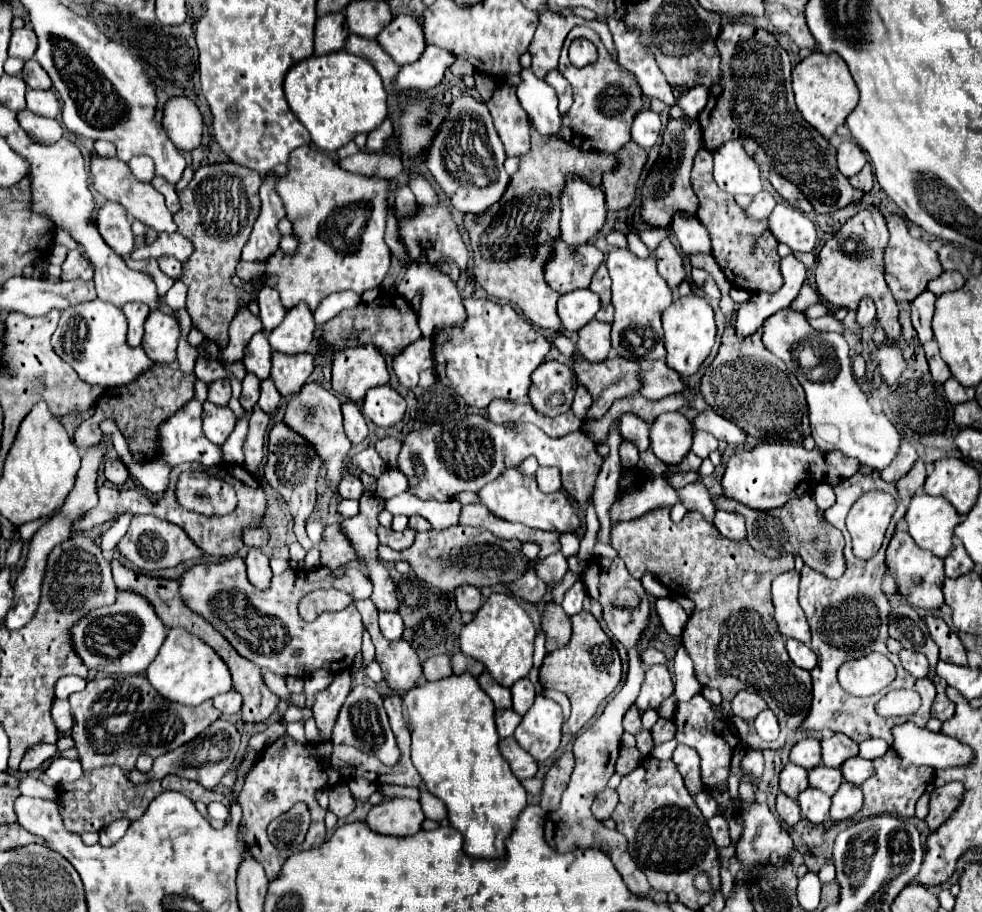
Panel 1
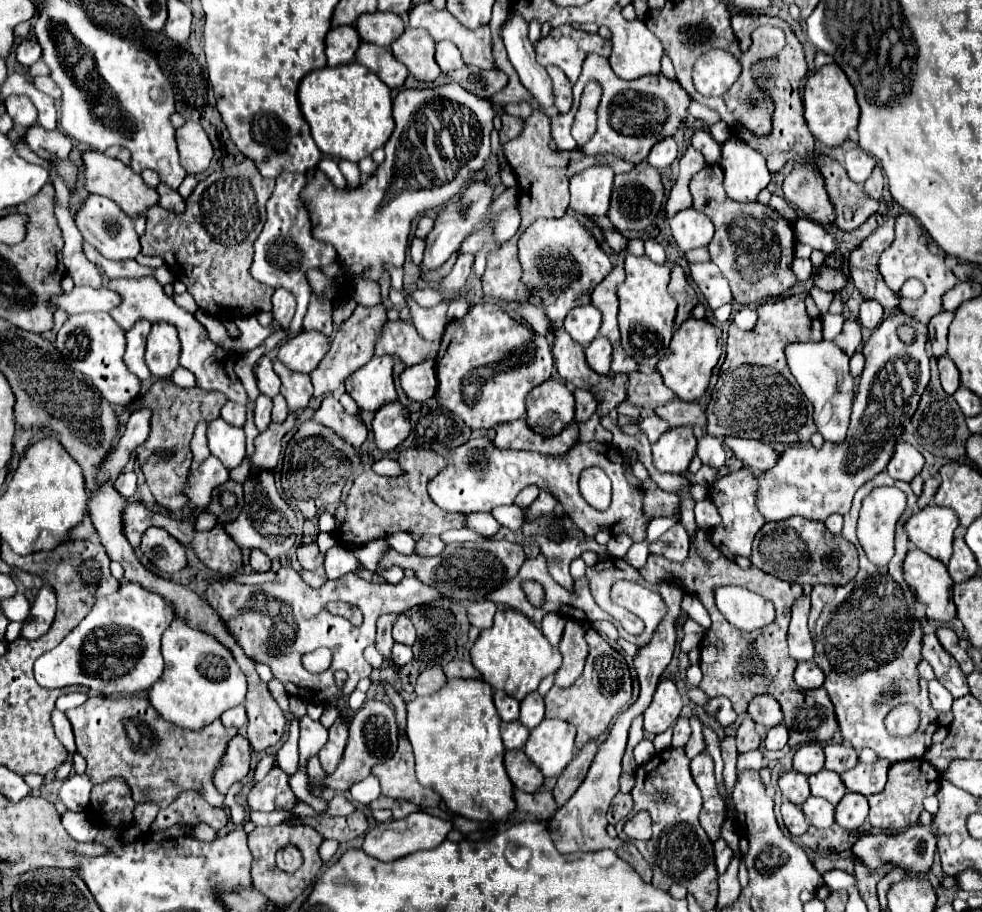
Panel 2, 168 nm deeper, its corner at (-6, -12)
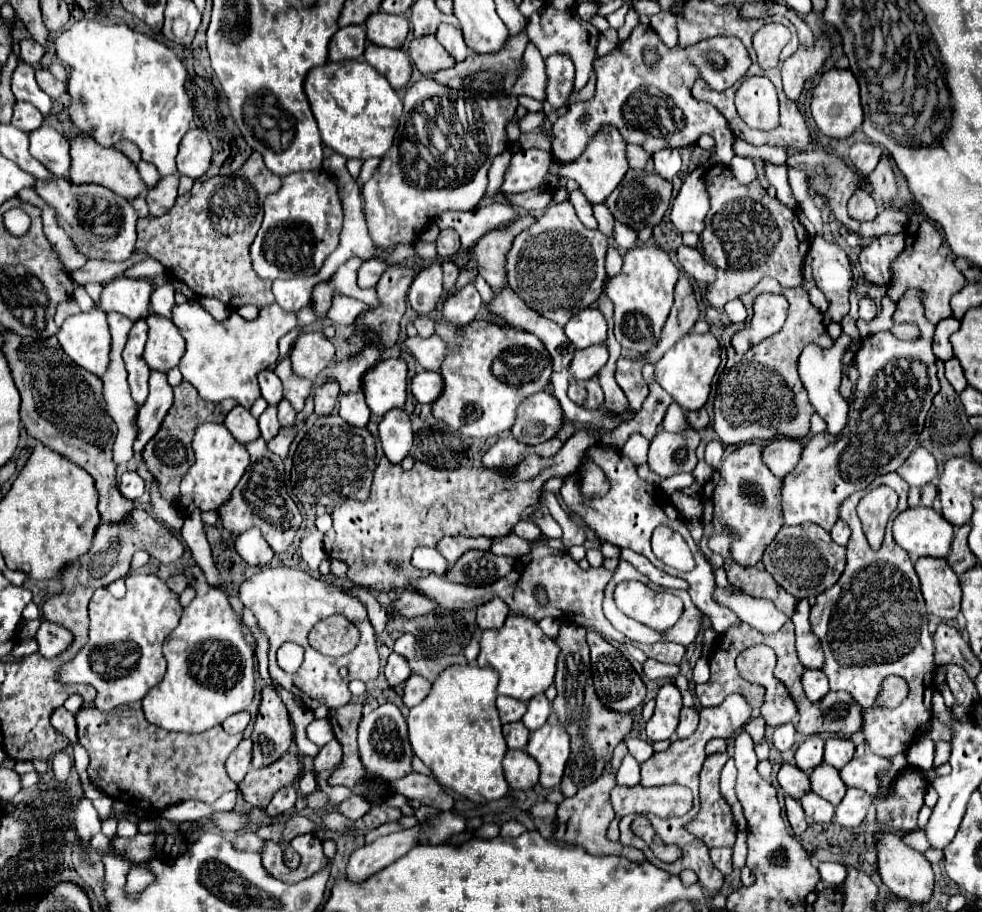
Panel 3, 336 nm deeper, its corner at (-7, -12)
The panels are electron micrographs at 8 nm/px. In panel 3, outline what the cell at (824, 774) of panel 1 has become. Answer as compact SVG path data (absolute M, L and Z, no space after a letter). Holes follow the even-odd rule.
M827 763L817 765L809 773L809 781L811 781L811 791L815 791L817 795L821 795L823 799L827 799L833 805L839 805L841 797L847 791L845 783L839 777L839 771Z

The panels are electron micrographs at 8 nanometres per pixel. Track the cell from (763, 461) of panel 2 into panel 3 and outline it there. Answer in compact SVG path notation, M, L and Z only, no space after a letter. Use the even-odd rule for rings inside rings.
M781 439L765 447L763 461L777 477L783 479L797 467L801 453L803 453L803 443L799 439Z

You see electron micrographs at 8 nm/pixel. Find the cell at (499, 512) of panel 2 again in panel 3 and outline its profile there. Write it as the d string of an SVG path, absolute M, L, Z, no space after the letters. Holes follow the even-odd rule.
M519 521L513 533L525 541L535 541L541 537L541 529L533 521Z

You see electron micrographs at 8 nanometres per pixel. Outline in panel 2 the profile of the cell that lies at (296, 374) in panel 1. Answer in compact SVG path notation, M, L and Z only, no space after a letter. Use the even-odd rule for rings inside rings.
M278 359L274 361L274 371L282 381L280 393L284 395L284 399L288 401L290 411L298 411L304 409L312 397L312 381L308 373L298 373L288 369L284 363L280 363Z

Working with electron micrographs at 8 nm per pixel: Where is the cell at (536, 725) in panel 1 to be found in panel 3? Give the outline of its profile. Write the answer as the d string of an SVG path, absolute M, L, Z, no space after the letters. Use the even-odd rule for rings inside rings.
M543 725L541 729L529 735L527 753L539 763L541 777L539 785L545 789L553 789L561 783L565 763L569 759L569 737L559 725Z

